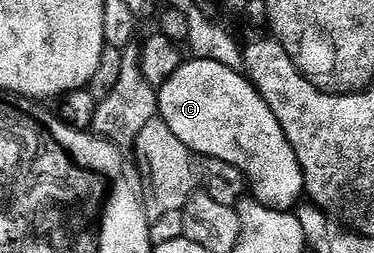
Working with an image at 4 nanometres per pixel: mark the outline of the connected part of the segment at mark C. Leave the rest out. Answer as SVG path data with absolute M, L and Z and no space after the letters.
M199 58L182 61L178 70L157 90L157 108L167 128L171 128L171 132L175 132L175 136L179 136L179 140L183 140L194 155L218 158L227 164L235 164L235 168L243 171L252 197L263 205L275 210L292 211L302 201L305 181L295 152L281 125L275 120L275 114L240 69Z

